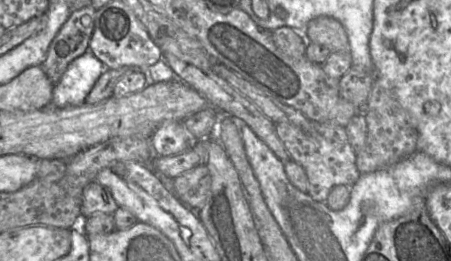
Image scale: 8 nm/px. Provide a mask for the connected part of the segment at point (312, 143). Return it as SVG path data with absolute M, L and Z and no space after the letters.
M289 123L275 124L276 134L291 160L301 165L308 178L308 194L316 201L326 202L334 186L351 187L360 177L356 166L357 155L353 151L346 127L333 123L316 123L315 133L307 134Z

